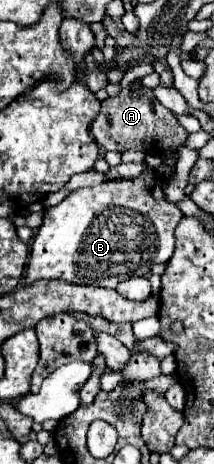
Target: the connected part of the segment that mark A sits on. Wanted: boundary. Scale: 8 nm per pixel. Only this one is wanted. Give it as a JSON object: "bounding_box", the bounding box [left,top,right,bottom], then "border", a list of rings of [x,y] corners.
{"bounding_box":[90,88,188,154],"border":[[[124,88],[120,92],[120,98],[108,98],[102,102],[102,110],[92,122],[90,128],[94,140],[102,144],[106,150],[124,152],[124,150],[144,150],[148,154],[162,154],[166,148],[180,148],[184,146],[184,140],[188,138],[188,132],[182,130],[176,116],[164,108],[154,92],[150,88],[140,90],[138,94],[132,94],[130,88]]]}

